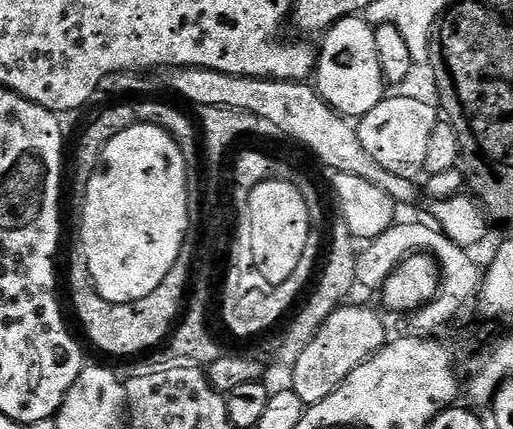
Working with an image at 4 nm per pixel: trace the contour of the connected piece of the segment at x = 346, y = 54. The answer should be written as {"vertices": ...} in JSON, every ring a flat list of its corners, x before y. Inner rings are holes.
{"vertices":[[362,16,347,17,326,30,322,38,323,50,317,53,317,90,319,96,336,113,347,119,364,117,385,96,385,82,381,63,377,59,375,30]]}

